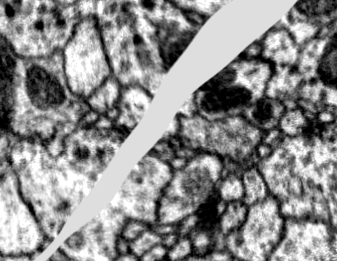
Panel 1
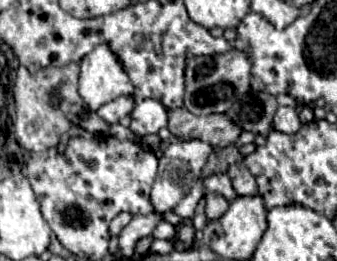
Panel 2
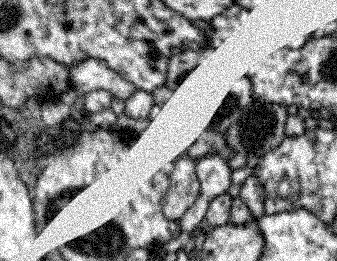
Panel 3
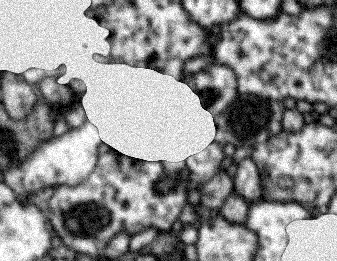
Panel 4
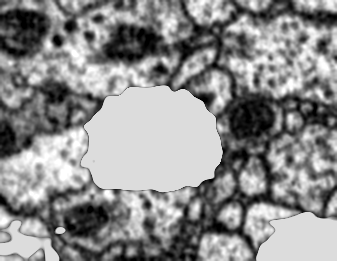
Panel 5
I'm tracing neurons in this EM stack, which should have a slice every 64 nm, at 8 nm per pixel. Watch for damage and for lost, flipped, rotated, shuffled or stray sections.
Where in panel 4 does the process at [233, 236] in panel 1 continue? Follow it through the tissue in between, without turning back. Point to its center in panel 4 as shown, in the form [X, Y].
[225, 251]

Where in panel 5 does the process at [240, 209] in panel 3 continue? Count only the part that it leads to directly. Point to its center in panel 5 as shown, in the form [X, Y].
[230, 218]

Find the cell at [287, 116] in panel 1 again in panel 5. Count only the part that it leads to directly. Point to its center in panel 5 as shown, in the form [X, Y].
[295, 120]

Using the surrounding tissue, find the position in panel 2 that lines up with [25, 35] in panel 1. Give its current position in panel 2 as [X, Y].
[35, 41]

